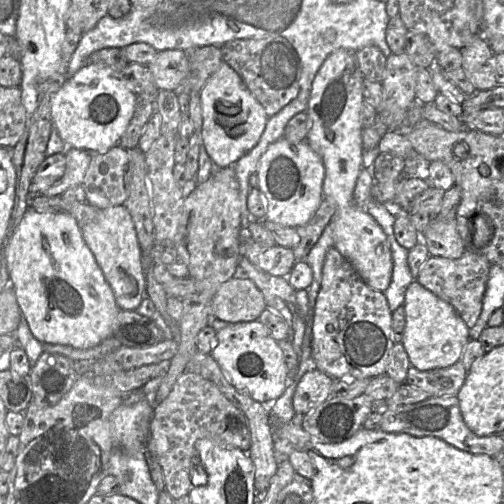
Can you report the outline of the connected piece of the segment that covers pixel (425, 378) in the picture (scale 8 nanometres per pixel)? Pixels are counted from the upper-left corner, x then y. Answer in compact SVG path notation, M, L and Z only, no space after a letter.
M461 361L445 367L431 370L418 370L410 366L406 384L417 387L433 397L457 396L465 382L468 371Z

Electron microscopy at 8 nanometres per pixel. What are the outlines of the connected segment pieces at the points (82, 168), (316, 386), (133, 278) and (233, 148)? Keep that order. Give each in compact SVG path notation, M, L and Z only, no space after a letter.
M67 148L64 155L66 158L66 169L62 178L43 192L34 193L30 191L28 194L28 207L30 200L36 196L60 196L66 190L83 184L93 153L83 149Z
M318 368L309 370L305 373L297 383L293 394L292 404L295 412L306 414L310 410L319 406L323 401L327 400L335 380L341 379L334 379L320 371Z
M118 205L101 209L95 220L81 227L81 233L111 287L118 307L136 311L147 293L140 246L127 208Z
M222 61L200 92L202 111L202 144L217 166L234 164L259 141L268 117L263 106L255 99L239 75Z

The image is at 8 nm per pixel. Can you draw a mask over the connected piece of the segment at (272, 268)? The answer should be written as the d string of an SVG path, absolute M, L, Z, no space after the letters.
M243 220L240 229L240 255L245 256L259 269L273 275L287 277L296 263L293 250L279 245L273 247L262 247L251 237L247 227L243 227Z

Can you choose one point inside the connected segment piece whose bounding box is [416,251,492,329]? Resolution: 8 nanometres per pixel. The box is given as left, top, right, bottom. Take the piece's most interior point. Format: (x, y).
(461, 282)

